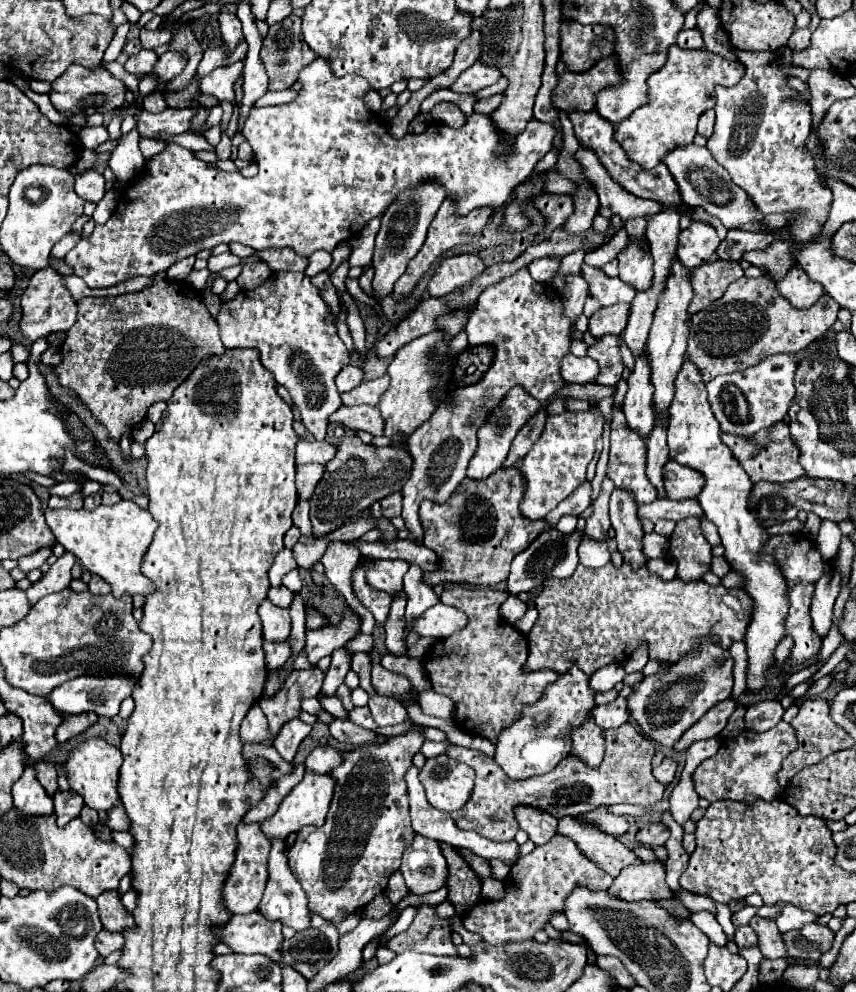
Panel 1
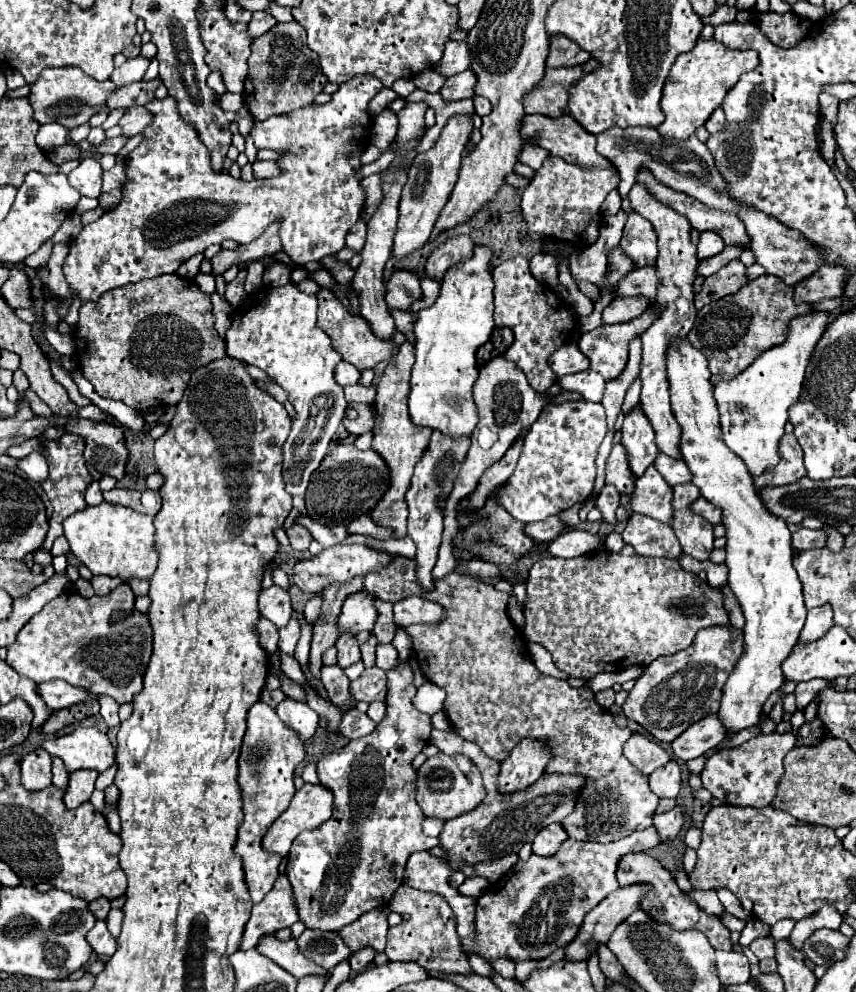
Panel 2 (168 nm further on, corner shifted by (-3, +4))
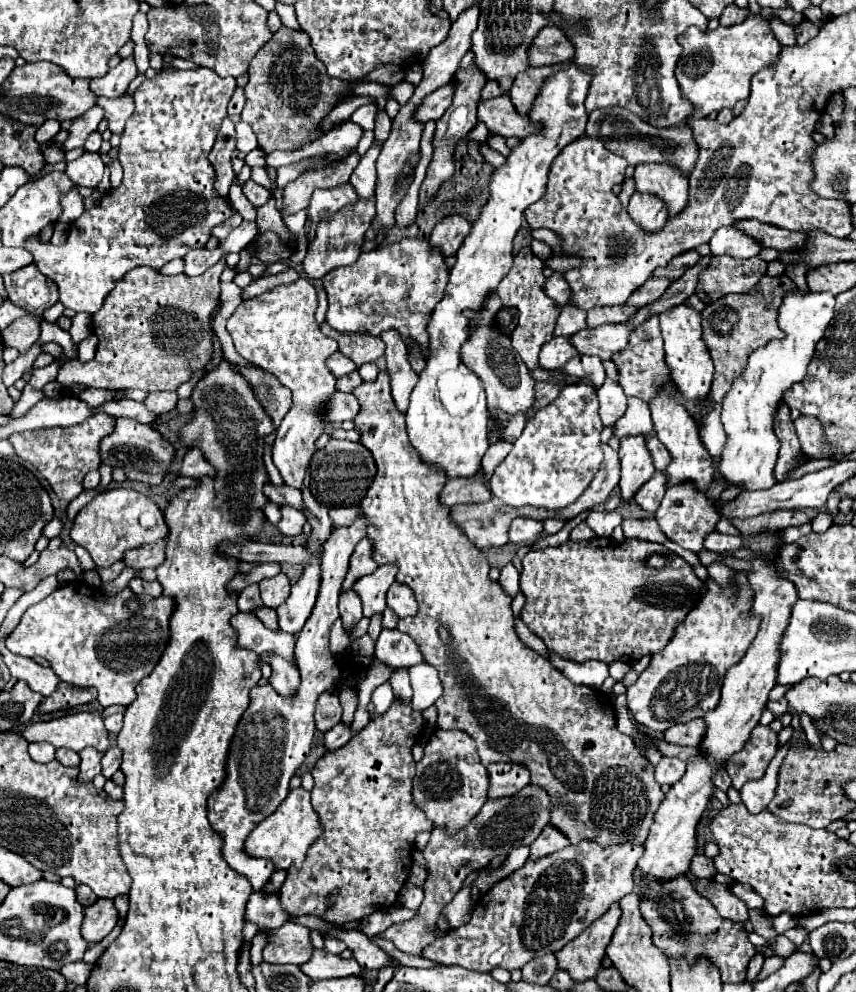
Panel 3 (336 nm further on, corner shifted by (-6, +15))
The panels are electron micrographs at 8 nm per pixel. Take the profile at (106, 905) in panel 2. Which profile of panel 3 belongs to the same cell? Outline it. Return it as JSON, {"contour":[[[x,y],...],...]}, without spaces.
{"contour":[[[78,885],[76,887],[76,895],[78,895],[78,901],[86,907],[86,905],[92,905],[98,897],[96,897],[96,893],[90,889],[90,887],[86,887],[86,885]]]}

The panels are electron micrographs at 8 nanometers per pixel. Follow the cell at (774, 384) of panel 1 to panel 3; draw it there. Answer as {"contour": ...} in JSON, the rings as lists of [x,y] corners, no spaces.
{"contour":[[[794,289],[784,297],[784,303],[778,309],[778,325],[786,333],[784,339],[770,341],[768,345],[756,349],[750,355],[742,377],[738,377],[732,383],[732,389],[728,391],[722,403],[722,425],[726,431],[726,445],[720,455],[718,473],[726,481],[726,487],[736,485],[746,491],[762,491],[770,489],[776,483],[772,469],[778,459],[780,443],[772,427],[778,403],[786,389],[804,379],[816,343],[822,339],[832,317],[832,293]]]}

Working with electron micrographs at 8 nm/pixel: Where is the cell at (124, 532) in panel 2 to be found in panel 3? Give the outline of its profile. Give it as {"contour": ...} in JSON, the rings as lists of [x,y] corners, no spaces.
{"contour":[[[118,487],[98,493],[88,505],[84,505],[74,517],[70,535],[80,547],[90,553],[96,567],[110,567],[112,563],[122,561],[124,551],[164,539],[168,535],[168,527],[164,521],[164,513],[148,495],[134,489]]]}

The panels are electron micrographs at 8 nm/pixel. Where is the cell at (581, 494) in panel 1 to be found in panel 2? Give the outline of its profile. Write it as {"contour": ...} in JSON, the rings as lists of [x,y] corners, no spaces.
{"contour":[[[549,516],[547,520],[541,520],[541,522],[535,522],[535,524],[527,524],[525,526],[525,534],[531,536],[535,540],[535,544],[539,544],[539,542],[555,540],[565,528],[567,526],[561,520],[561,516]]]}

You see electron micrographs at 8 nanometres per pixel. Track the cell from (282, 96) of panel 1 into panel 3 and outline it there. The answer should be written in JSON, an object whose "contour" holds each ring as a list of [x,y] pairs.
{"contour":[[[377,110],[375,128],[374,128],[374,143],[383,144],[389,136],[392,119],[387,115],[385,110]]]}

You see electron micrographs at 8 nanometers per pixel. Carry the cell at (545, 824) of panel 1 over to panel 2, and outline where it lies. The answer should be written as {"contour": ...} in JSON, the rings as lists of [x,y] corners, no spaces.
{"contour":[[[551,824],[541,828],[533,840],[533,852],[539,856],[551,856],[557,852],[559,844],[567,840],[567,832],[563,832],[561,824]]]}

